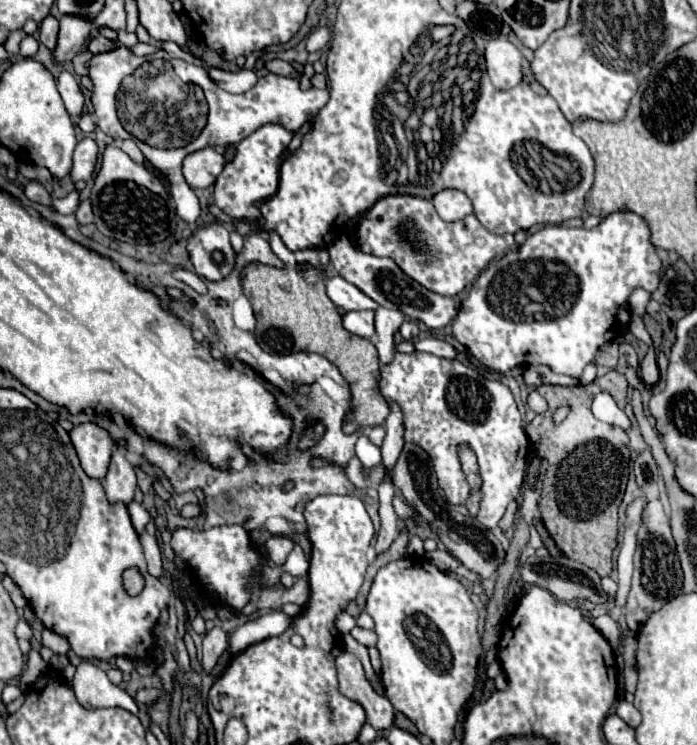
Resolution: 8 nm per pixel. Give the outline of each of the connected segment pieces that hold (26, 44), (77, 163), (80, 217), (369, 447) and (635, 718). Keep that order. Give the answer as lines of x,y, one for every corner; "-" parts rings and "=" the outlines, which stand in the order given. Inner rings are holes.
27,36
27,38
21,42
21,56
31,58
31,56
35,56
35,54
37,54
37,48
39,48
37,40
35,40
33,36
=
85,136
75,148
73,168
69,172
69,178
73,182
79,182
79,180
87,182
95,170
95,162
97,162
97,144
93,138
=
83,200
83,202
79,204
75,216
77,216
77,222
79,222
81,226
93,222
93,212
91,212
91,204
89,204
89,200
=
361,436
359,440
357,440
357,458
361,460
361,472
365,474
365,476
369,476
371,474
371,468
375,468
375,466
379,466
381,464
381,452
379,452
379,448
377,446
373,446
369,440
367,440
367,436
=
621,700
621,702
619,702
619,706
617,706
617,714
619,714
631,728
637,728
639,722
641,722
641,714
639,714
639,710
637,710
631,702
627,702
627,700

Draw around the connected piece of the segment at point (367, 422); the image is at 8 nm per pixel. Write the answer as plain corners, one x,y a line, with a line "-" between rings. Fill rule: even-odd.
251,262
243,268
243,292
253,306
257,326
255,338
265,352
291,354
315,352
325,356
339,368
351,388
353,416
343,420
343,432
353,434
367,426
381,426
389,414
389,404
379,396
379,358
371,340
347,332
341,316
325,294
325,283
318,270
304,268
273,268
267,264

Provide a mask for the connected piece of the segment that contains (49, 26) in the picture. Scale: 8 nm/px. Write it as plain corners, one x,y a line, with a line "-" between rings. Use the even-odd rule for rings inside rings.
47,16
41,22
41,42
53,52
57,46
57,32
59,32
59,22
53,16

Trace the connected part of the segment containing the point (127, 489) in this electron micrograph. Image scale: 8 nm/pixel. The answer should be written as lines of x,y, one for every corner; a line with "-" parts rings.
117,440
103,486
105,486
105,494
111,502
129,504
133,500
137,480
135,480
135,468
131,466
131,462
127,460
125,454
127,454
127,442

